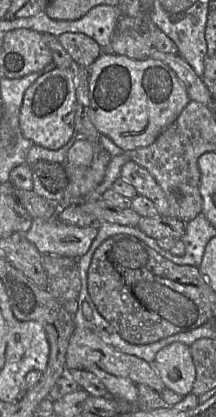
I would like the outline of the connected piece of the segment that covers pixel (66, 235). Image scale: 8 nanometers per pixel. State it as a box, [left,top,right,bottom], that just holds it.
[25,217,97,259]

